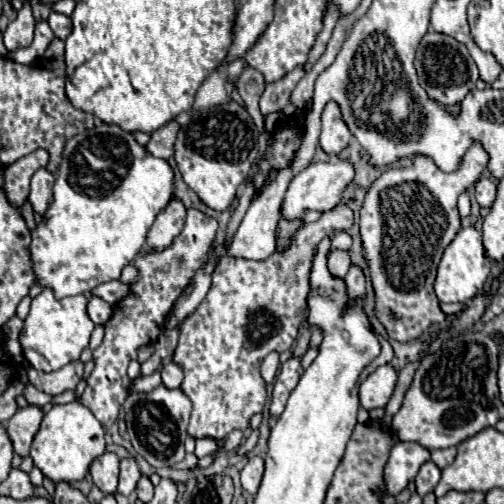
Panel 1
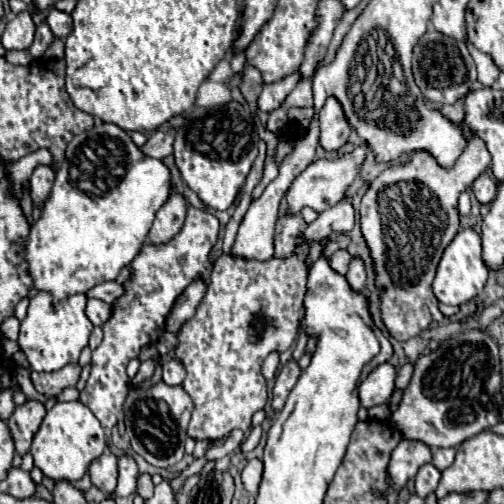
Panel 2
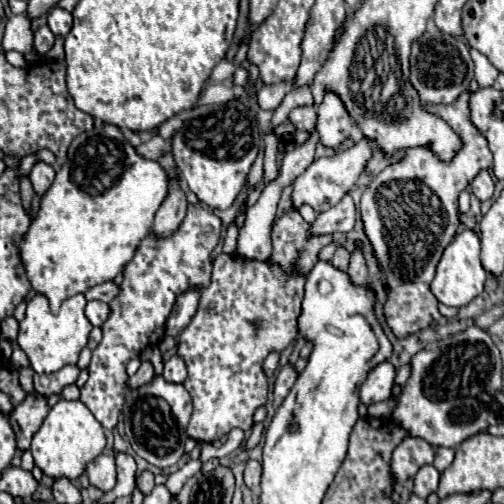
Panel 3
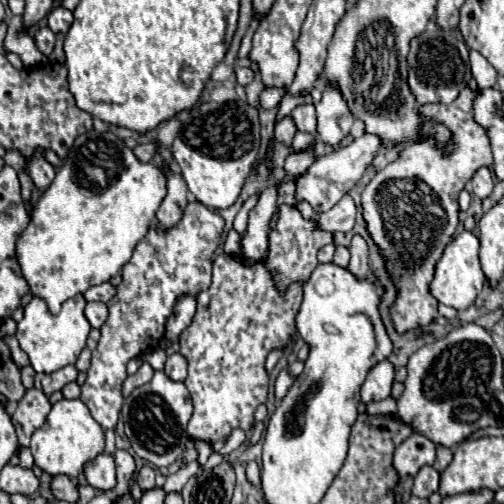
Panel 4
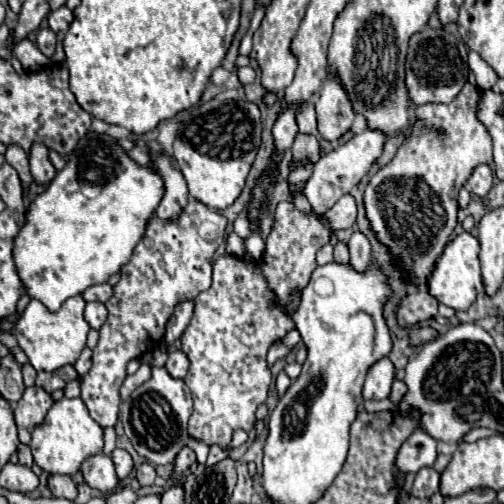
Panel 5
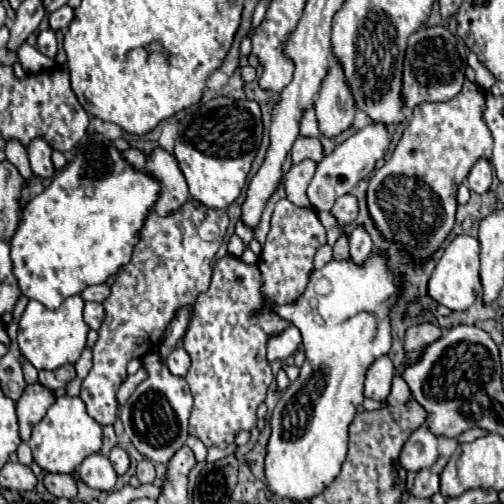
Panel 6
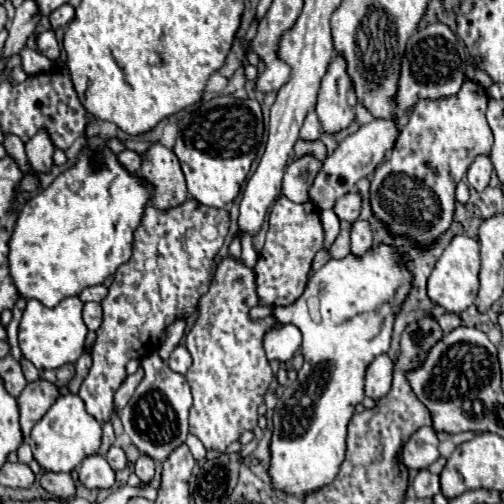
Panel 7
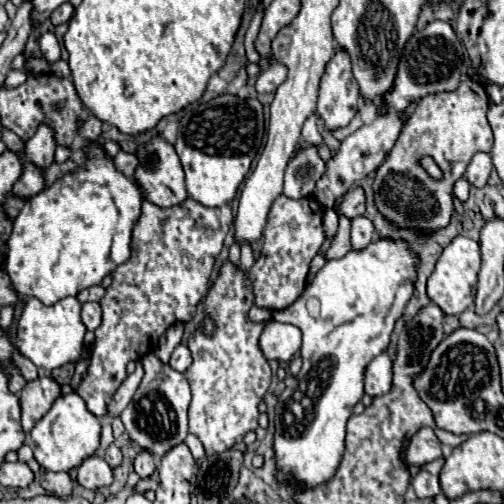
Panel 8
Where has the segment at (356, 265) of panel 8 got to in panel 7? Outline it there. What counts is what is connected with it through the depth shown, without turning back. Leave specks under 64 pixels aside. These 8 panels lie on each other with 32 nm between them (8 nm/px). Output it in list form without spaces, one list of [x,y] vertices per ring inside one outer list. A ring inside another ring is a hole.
[[[390,246],[372,248],[362,258],[346,256],[342,260],[330,260],[326,266],[310,274],[304,294],[290,306],[276,306],[272,314],[280,322],[290,322],[302,332],[302,354],[304,366],[298,372],[294,382],[288,382],[284,394],[280,396],[274,408],[274,430],[270,440],[270,466],[268,476],[278,492],[304,498],[320,488],[328,486],[344,462],[346,454],[346,426],[354,416],[356,404],[364,398],[364,374],[370,362],[388,352],[390,348],[390,330],[392,318],[404,298],[410,292],[410,274],[404,268],[400,256],[392,252]],[[316,300],[316,308],[310,308],[308,302]],[[314,310],[314,312],[312,312]]]

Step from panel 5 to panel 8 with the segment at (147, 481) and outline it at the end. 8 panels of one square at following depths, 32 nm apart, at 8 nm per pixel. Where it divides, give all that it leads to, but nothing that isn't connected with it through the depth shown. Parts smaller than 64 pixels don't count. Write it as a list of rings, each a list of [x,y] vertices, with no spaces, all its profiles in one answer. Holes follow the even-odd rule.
[[[142,450],[142,452],[136,456],[136,460],[134,460],[134,470],[136,470],[136,474],[138,474],[140,478],[150,478],[150,476],[154,474],[154,470],[156,470],[154,456],[152,456],[150,452]]]

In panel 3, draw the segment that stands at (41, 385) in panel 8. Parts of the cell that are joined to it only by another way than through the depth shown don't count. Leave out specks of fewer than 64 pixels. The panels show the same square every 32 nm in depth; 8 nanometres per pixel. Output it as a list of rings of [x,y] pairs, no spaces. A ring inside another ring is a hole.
[[[28,394],[26,400],[14,408],[8,420],[16,434],[16,446],[20,452],[30,448],[30,440],[36,434],[36,430],[42,426],[46,414],[48,414],[48,404],[46,398],[40,394]]]

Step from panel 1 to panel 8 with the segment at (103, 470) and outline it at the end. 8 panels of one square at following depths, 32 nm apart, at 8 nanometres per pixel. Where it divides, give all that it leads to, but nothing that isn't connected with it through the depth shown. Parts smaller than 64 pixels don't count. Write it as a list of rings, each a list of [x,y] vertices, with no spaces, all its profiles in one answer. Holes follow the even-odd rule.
[[[90,456],[78,466],[78,482],[84,488],[96,490],[102,486],[110,486],[114,482],[114,474],[104,458]]]

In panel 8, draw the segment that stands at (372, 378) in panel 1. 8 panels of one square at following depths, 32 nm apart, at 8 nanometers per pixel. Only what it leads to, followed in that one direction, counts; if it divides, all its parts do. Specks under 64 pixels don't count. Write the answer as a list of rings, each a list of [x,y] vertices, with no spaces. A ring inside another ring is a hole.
[[[386,352],[378,354],[368,366],[366,366],[366,394],[376,398],[390,390],[392,386],[392,360]]]

